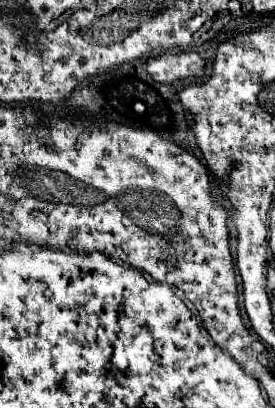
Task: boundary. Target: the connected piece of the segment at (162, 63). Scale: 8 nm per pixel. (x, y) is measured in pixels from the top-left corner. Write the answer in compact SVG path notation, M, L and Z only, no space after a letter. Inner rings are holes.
M162 53L146 61L146 71L158 83L172 83L176 79L200 77L204 59L198 53Z

